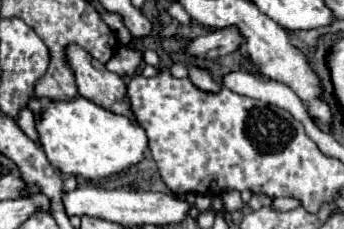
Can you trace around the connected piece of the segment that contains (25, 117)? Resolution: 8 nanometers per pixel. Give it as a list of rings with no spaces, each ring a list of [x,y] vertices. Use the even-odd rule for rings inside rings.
[[[23,108],[21,110],[21,114],[19,114],[19,118],[17,118],[17,124],[19,124],[19,128],[37,144],[37,146],[41,146],[41,142],[37,140],[37,128],[35,128],[35,116],[33,116],[33,112],[29,110],[29,108]]]

